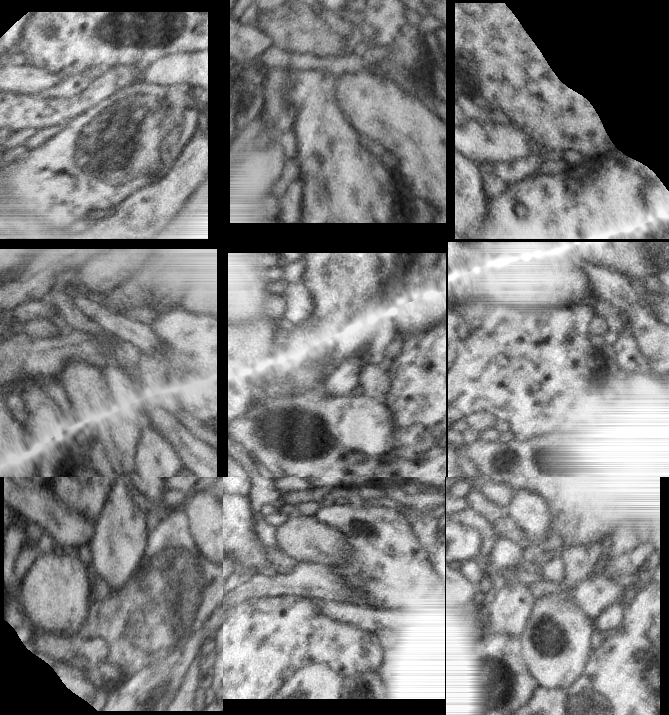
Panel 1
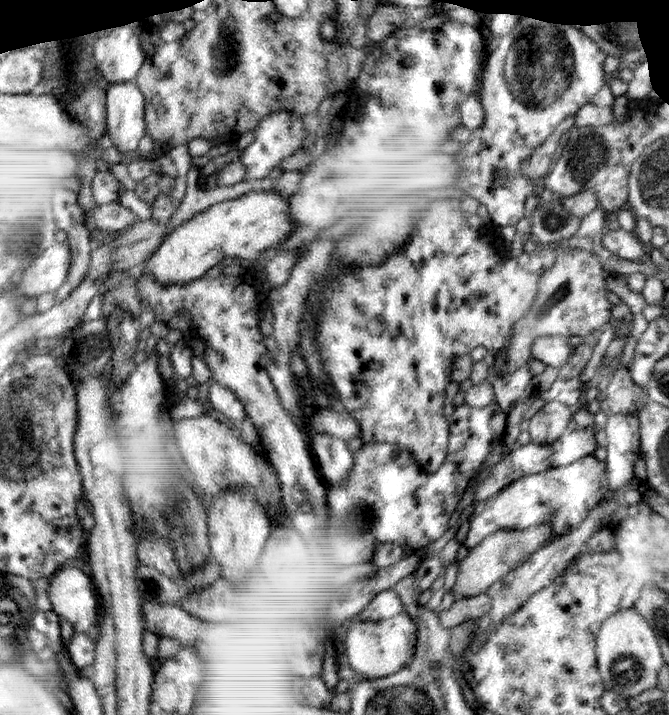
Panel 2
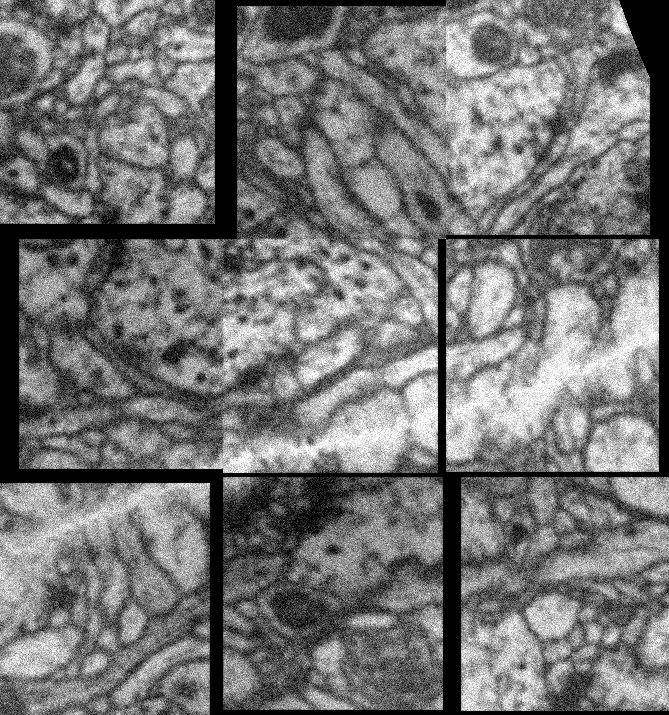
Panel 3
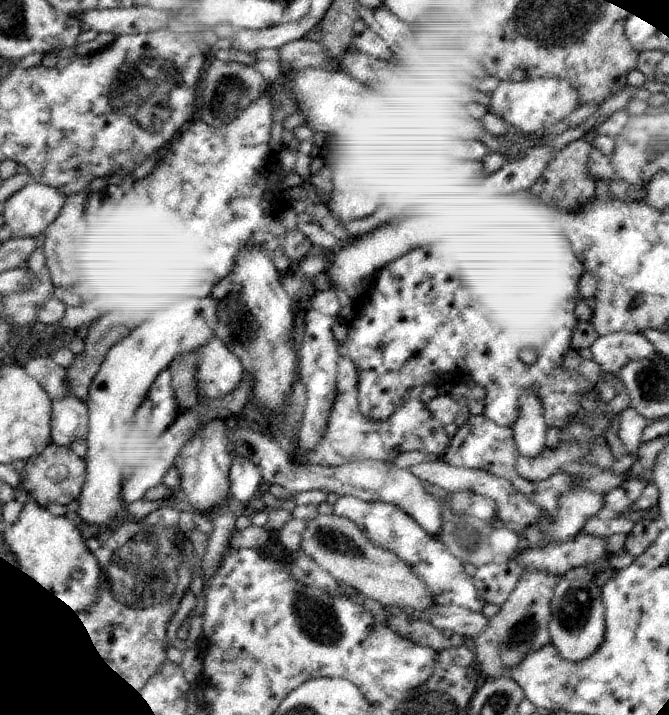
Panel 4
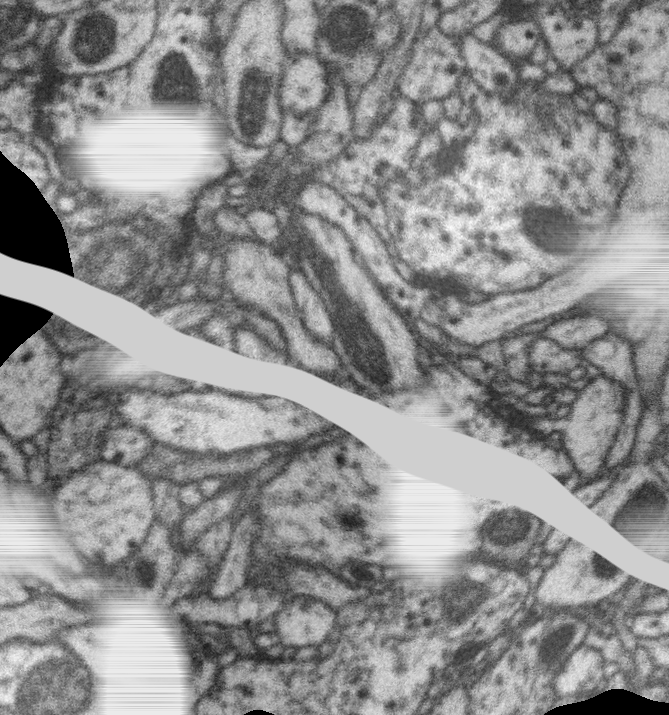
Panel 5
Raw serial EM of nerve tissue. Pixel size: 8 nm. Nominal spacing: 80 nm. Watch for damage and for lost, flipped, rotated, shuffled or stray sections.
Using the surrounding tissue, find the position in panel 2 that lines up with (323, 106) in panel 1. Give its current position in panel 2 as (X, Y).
(163, 285)

